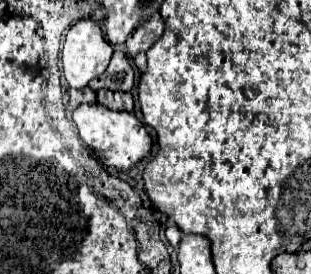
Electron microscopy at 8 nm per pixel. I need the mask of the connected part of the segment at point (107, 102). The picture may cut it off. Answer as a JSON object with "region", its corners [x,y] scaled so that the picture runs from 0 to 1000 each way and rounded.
{"region":[[[328,328],[328,336],[315,336],[315,380],[341,387],[354,401],[405,401],[405,409],[424,409],[424,394],[431,394],[418,336]]]}

